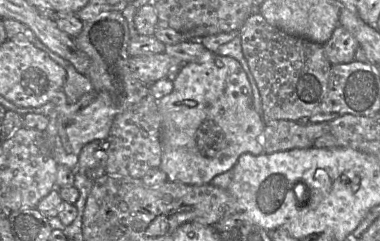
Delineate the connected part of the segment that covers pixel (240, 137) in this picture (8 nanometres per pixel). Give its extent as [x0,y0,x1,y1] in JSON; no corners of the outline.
[158,54,266,184]

